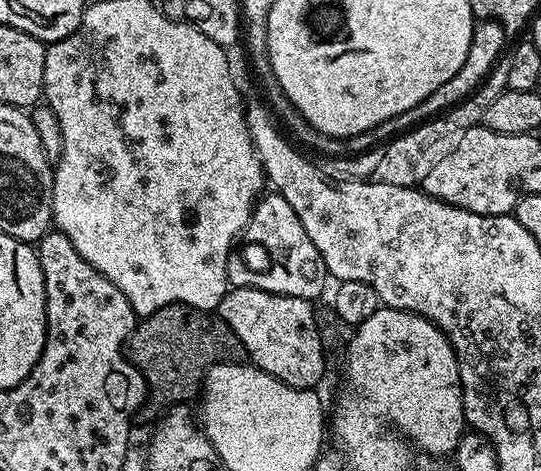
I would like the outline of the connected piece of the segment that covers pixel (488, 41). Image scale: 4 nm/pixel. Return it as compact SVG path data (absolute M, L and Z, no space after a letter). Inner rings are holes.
M488 19L477 21L472 28L470 47L466 54L466 60L462 62L458 72L445 84L442 84L441 88L436 88L421 104L415 105L414 108L408 109L406 112L400 113L390 120L383 121L380 125L375 125L374 128L367 129L366 132L362 132L363 142L368 146L368 149L377 149L386 141L404 133L405 130L411 130L413 126L417 126L423 121L435 117L445 110L451 109L457 103L464 101L488 77L489 71L492 70L497 59L503 53L502 48L506 40L508 40L508 33L504 26Z

